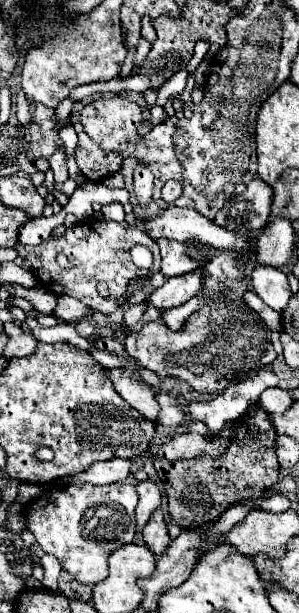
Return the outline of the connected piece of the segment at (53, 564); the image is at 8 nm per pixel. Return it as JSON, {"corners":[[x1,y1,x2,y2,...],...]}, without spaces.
{"corners":[[43,554,43,556,41,556,41,566,43,566,43,570,45,570,45,580,43,580,43,586,55,592,55,590,57,590,57,584,59,584,61,562,59,562,53,554]]}

